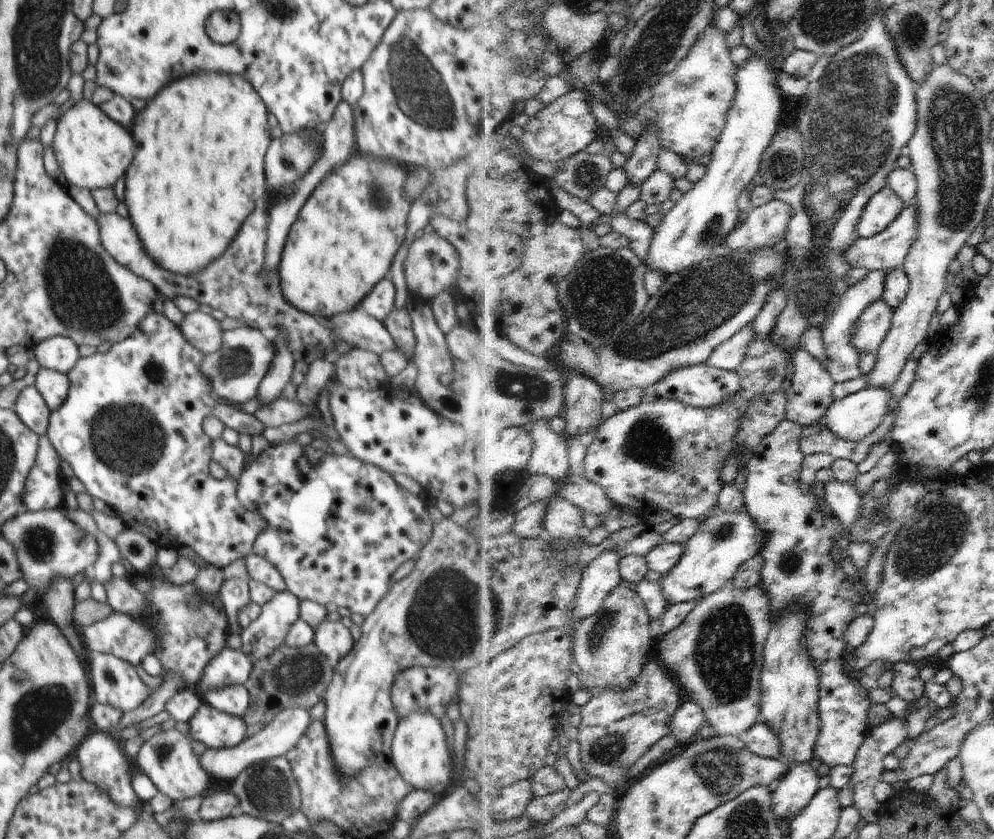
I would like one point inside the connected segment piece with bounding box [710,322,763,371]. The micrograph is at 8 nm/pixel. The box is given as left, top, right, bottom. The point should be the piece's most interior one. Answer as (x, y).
(731, 355)

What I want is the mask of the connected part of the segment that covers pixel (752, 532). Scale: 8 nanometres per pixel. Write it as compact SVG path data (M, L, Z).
M748 511L738 514L712 513L704 519L696 536L687 544L686 554L678 566L662 579L664 598L672 606L702 600L722 590L739 573L742 564L762 552L768 540L770 536L756 524Z

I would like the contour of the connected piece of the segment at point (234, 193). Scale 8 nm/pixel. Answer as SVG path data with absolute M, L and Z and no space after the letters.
M204 71L184 76L184 78L178 78L178 80L172 80L170 84L160 89L158 96L154 96L146 104L146 108L142 112L136 114L134 124L132 124L132 136L134 136L134 142L136 142L136 156L134 156L134 162L132 162L132 166L128 168L128 174L126 174L125 204L128 206L129 219L134 225L134 230L136 230L138 238L140 238L146 254L158 266L167 270L168 274L192 276L192 274L202 272L214 258L220 258L226 252L230 242L234 242L238 232L240 232L238 230L240 224L254 210L254 206L258 204L258 198L264 198L264 202L268 202L266 192L269 192L269 189L264 167L266 151L270 141L273 139L273 136L270 134L271 127L268 125L268 113L264 101L245 76Z

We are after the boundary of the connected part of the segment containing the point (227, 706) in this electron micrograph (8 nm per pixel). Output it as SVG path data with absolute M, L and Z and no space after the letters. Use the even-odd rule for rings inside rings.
M244 685L224 686L220 690L208 690L208 692L204 692L202 700L214 708L232 716L238 716L238 718L242 718L250 706L249 692Z

